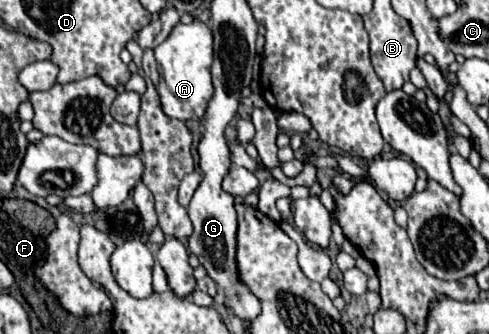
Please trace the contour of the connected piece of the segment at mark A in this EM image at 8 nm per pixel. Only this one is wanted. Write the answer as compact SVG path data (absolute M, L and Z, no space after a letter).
M193 20L191 24L177 24L167 40L155 48L159 66L159 98L165 114L177 120L199 120L205 114L209 96L213 96L211 62L213 62L213 34L207 24Z

